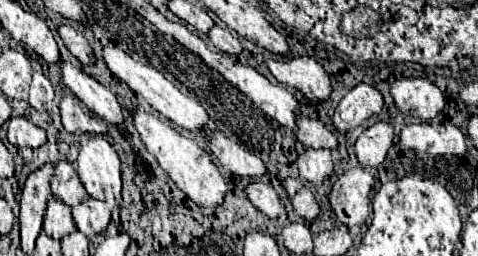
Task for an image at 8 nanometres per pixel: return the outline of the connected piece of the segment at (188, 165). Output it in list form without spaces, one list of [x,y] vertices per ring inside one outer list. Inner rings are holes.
[[[135,111],[133,125],[139,131],[139,135],[143,137],[141,141],[145,143],[147,151],[159,161],[163,171],[175,181],[175,185],[191,201],[195,201],[201,207],[219,207],[223,203],[223,197],[227,193],[225,179],[221,177],[219,169],[213,165],[213,161],[209,159],[209,155],[203,147],[199,147],[193,139],[181,135],[169,121],[161,121],[159,117],[143,113],[143,111]]]

